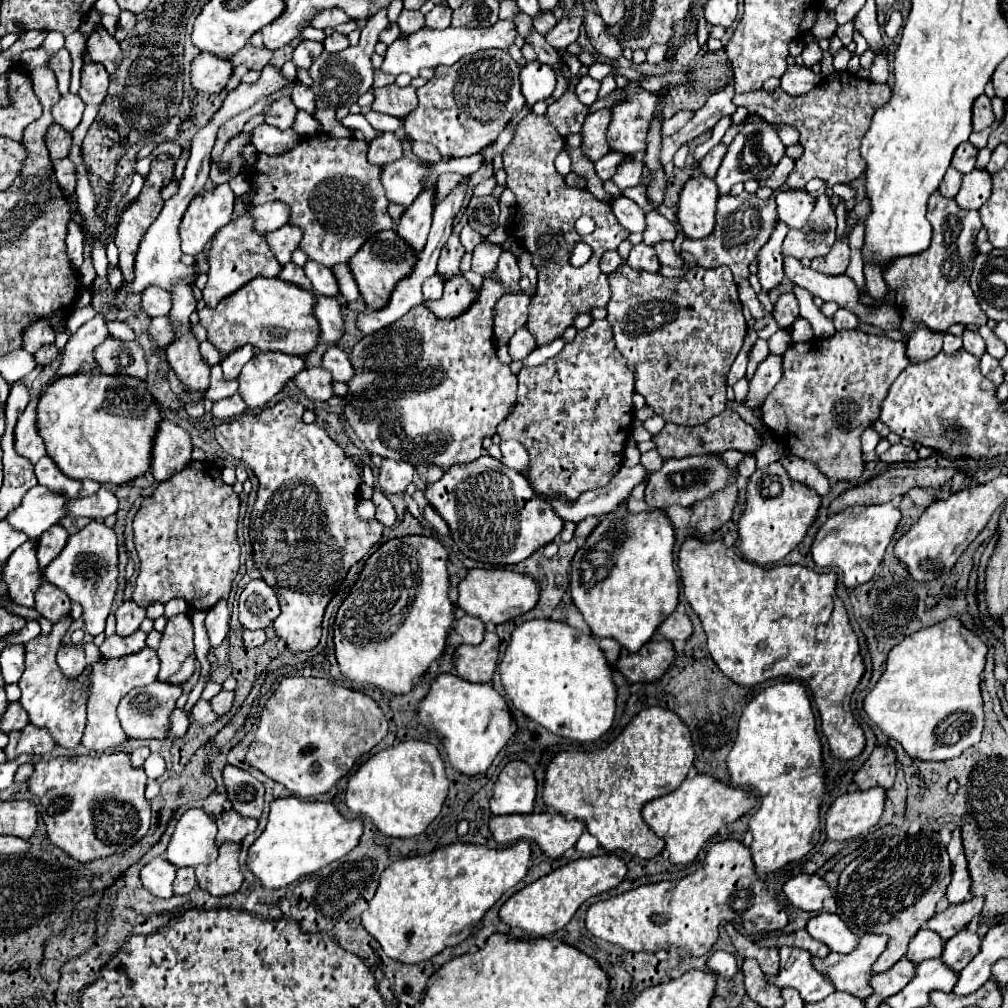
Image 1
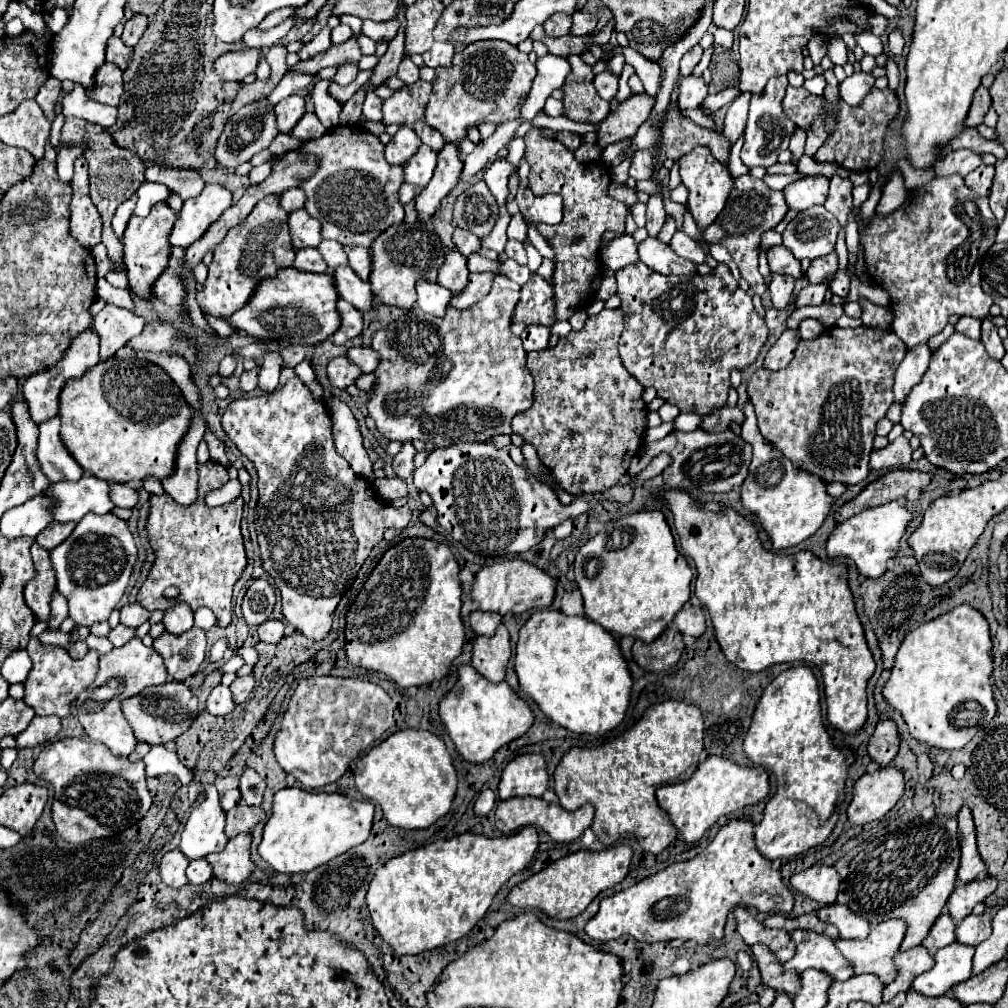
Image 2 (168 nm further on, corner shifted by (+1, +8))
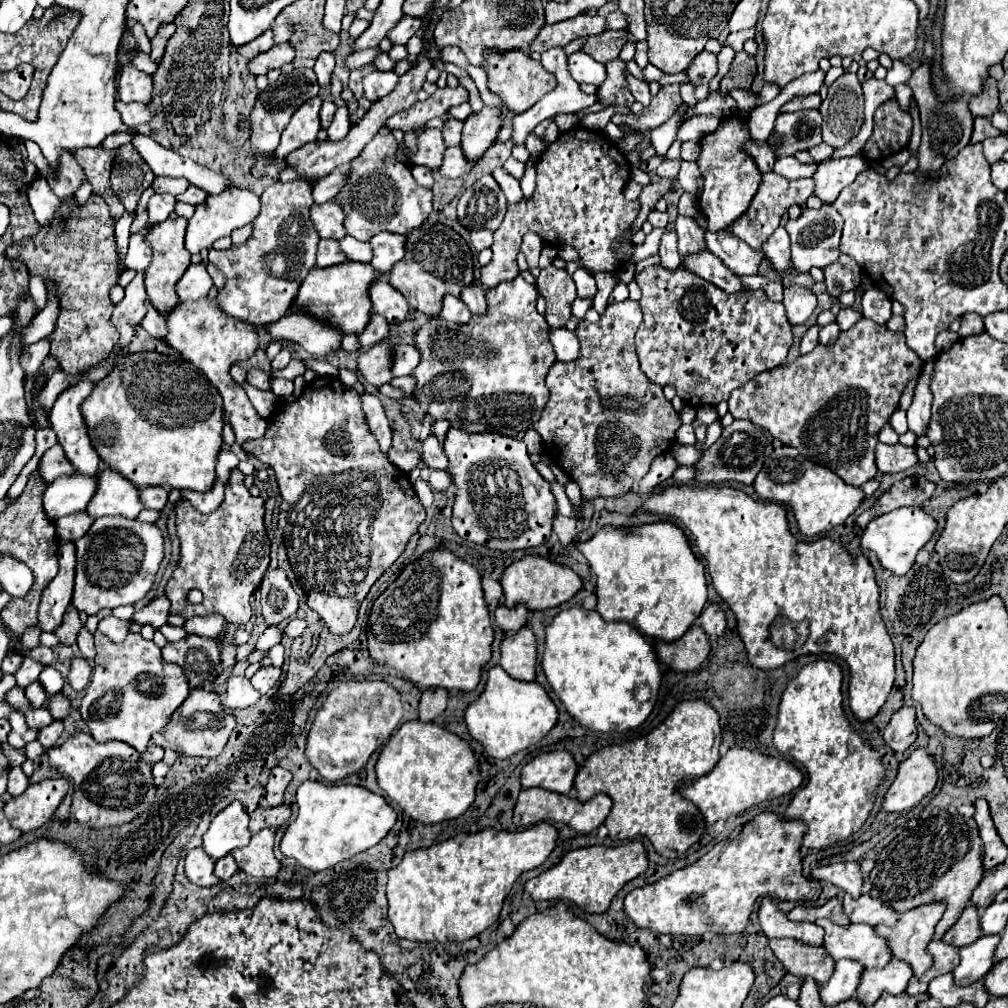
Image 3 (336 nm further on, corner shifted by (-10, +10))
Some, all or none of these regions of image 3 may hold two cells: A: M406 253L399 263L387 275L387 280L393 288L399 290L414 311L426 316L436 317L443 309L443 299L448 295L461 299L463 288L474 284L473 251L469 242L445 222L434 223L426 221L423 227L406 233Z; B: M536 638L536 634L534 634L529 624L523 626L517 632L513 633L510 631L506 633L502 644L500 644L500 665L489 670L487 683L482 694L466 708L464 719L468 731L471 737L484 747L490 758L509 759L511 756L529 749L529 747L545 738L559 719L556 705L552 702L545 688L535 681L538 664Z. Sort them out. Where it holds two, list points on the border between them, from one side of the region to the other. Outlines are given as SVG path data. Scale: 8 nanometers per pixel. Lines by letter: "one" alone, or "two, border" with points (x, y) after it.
A: one
B: two, border (500, 664), (514, 679), (534, 681)

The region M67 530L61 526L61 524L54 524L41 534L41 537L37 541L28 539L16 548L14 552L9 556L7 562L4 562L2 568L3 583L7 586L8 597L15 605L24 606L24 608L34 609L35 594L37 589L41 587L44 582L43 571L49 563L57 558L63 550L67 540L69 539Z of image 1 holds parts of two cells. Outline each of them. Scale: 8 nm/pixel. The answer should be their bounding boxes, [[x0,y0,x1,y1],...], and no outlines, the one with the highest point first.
[[36,524,69,569],[2,539,44,609]]

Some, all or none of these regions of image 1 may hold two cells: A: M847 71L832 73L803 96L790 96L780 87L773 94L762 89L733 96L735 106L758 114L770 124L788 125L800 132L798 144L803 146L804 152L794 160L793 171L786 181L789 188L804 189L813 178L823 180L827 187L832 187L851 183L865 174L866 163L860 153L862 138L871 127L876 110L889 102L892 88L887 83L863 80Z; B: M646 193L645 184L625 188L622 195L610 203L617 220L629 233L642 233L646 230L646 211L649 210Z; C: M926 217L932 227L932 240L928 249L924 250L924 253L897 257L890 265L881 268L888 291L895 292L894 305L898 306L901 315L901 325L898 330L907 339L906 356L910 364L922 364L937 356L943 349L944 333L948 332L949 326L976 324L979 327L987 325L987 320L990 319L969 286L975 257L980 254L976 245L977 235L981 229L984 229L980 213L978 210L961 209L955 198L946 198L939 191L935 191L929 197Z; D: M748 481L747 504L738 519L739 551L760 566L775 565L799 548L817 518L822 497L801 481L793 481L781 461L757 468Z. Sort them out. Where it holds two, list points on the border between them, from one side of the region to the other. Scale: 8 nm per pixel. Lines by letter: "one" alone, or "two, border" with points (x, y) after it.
A: one
B: two, border (622, 195), (632, 199), (645, 211)
C: two, border (943, 333), (932, 331), (921, 325), (908, 339)
D: one

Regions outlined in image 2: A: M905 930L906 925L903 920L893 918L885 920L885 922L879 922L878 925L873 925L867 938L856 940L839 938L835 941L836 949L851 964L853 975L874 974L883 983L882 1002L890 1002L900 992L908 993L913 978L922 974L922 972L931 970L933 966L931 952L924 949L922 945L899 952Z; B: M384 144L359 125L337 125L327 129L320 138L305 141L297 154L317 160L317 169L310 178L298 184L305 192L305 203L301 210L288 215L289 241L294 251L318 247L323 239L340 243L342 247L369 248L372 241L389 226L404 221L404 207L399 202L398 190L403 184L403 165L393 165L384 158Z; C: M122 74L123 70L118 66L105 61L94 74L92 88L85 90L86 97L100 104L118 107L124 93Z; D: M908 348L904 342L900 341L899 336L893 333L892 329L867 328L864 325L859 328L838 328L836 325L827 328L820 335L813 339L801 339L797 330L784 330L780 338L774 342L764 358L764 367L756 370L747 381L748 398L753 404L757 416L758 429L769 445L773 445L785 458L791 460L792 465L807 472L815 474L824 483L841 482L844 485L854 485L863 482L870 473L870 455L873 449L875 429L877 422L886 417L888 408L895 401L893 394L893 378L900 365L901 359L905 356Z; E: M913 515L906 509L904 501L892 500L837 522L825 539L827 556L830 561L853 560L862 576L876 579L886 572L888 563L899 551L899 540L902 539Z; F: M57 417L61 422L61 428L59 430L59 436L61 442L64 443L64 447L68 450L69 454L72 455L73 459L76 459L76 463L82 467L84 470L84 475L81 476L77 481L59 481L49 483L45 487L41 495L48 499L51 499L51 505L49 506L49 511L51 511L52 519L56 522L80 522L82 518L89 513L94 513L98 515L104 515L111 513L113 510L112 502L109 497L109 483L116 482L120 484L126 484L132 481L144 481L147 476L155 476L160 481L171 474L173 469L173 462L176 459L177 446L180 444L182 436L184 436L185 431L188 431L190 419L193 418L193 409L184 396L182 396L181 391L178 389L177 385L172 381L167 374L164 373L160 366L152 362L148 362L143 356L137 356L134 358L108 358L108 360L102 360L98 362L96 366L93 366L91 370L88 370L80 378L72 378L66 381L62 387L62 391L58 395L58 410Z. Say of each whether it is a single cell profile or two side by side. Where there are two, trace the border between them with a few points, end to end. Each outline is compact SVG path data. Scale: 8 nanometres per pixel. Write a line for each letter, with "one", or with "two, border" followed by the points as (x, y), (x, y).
A: two, border (898, 950), (892, 958), (895, 976), (884, 985)
B: two, border (302, 209), (305, 209), (320, 224), (320, 236), (322, 239)
C: one
D: two, border (800, 338), (790, 361), (782, 369), (770, 370), (763, 368)
E: one
F: two, border (84, 473), (91, 473), (101, 479), (105, 479), (108, 483)

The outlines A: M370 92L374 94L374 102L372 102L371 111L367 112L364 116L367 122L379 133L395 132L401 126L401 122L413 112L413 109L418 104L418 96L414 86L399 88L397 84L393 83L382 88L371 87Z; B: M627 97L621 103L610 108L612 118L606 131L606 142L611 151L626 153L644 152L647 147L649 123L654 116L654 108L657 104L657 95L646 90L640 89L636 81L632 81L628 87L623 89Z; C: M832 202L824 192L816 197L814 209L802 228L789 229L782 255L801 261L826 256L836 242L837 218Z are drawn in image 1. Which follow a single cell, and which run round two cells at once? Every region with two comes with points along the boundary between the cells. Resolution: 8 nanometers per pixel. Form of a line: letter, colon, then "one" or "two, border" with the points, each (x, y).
A: two, border (372, 109), (396, 117), (401, 121)
B: one
C: one

